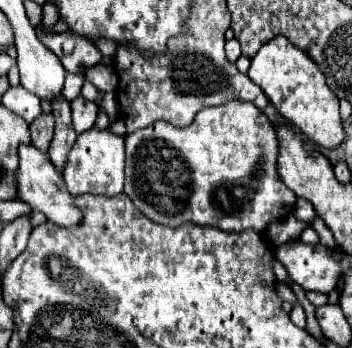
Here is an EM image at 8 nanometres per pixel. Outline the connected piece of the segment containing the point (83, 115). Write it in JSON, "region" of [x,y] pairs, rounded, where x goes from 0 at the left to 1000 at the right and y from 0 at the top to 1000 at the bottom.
{"region":[[[219,279],[213,290],[202,290],[202,319],[207,319],[207,365],[219,382],[236,382],[270,359],[276,302],[264,290]]]}

